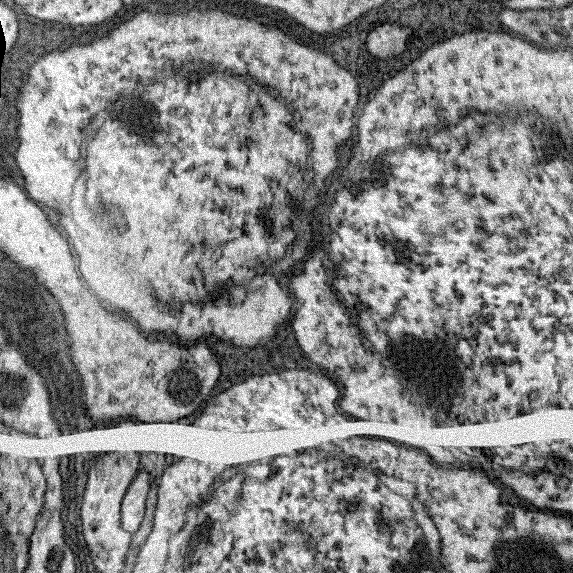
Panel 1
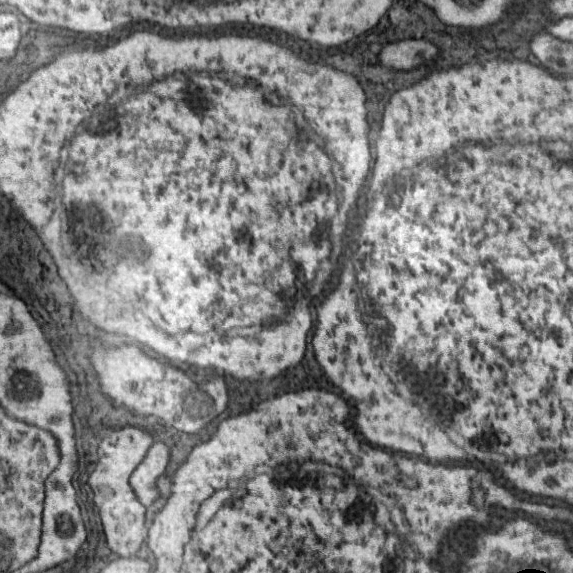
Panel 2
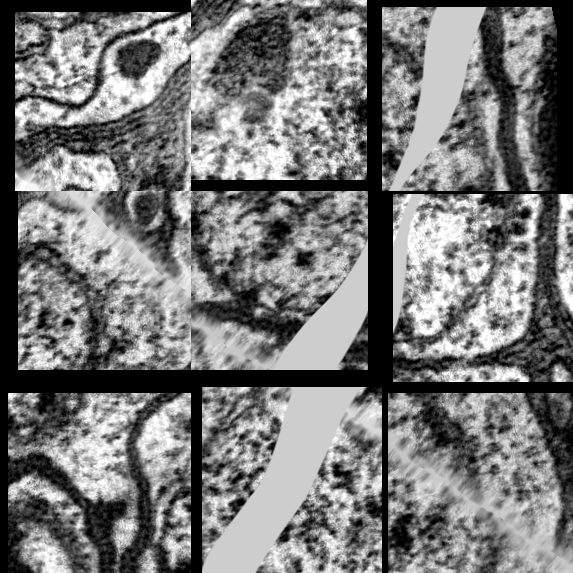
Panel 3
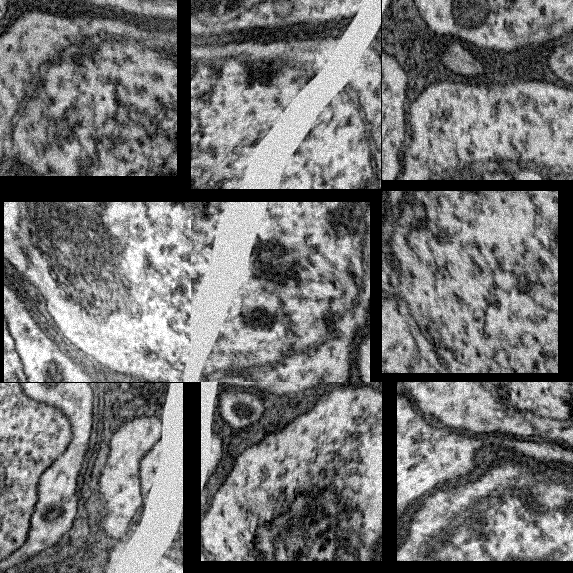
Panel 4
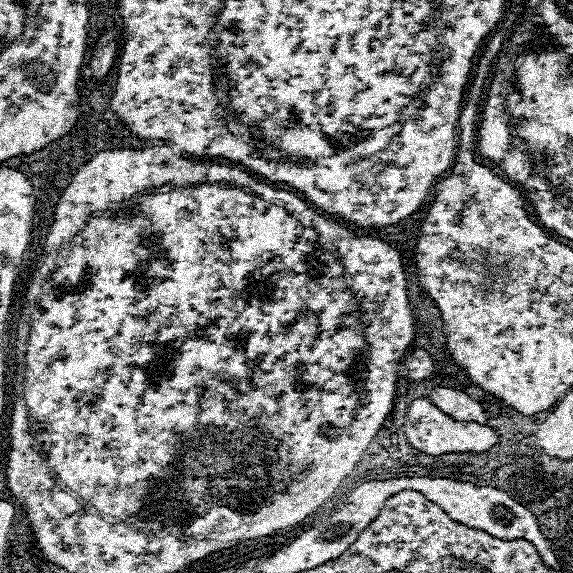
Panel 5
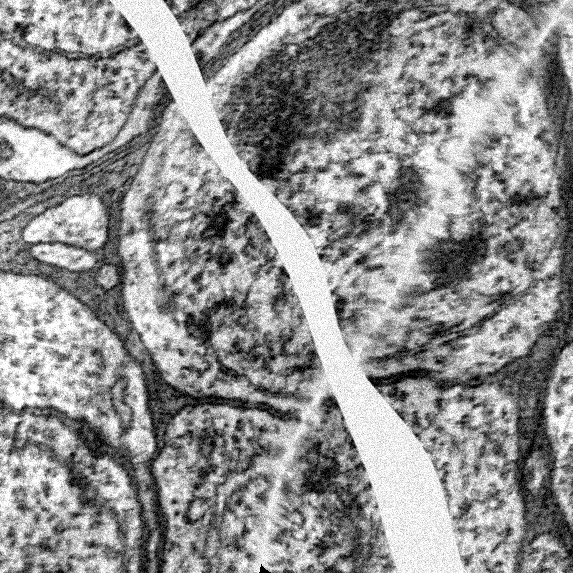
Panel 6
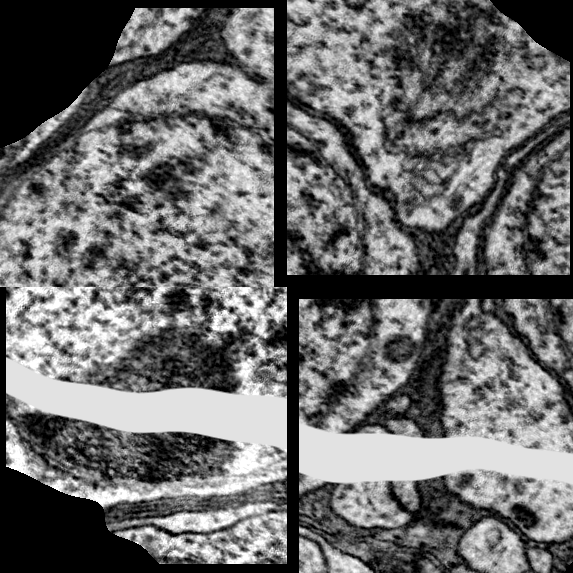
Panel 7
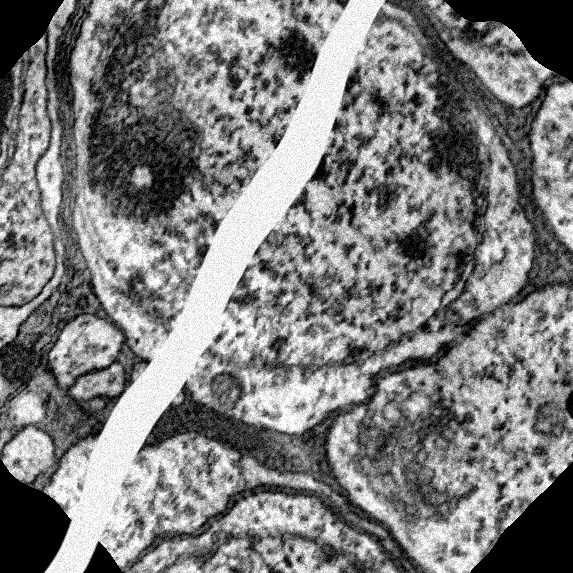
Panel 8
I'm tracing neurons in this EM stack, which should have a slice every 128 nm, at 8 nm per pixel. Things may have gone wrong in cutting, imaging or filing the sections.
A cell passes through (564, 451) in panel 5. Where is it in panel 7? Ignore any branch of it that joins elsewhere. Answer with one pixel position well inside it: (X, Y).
(490, 545)

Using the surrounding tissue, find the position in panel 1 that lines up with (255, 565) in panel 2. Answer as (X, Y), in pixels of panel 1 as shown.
(258, 565)

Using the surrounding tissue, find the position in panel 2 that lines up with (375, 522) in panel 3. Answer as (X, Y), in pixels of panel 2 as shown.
(510, 278)

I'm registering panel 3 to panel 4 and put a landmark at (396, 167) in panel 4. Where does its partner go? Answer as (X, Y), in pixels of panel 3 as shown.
(436, 373)

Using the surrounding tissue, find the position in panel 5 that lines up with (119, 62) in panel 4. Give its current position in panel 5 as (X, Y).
(57, 401)

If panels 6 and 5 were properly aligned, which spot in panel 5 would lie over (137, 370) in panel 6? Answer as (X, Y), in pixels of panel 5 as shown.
(430, 258)

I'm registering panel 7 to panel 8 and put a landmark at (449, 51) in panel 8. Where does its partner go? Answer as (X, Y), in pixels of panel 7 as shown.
(32, 148)

